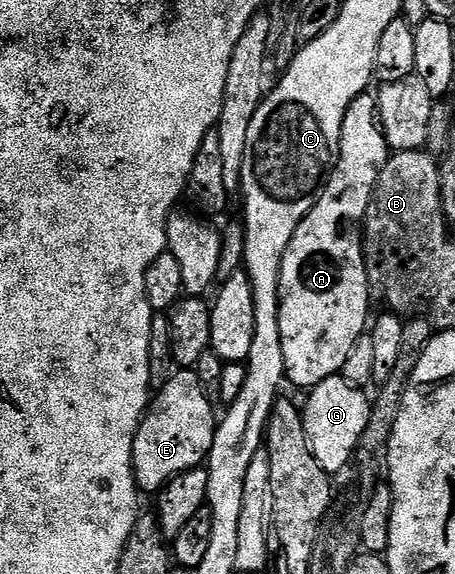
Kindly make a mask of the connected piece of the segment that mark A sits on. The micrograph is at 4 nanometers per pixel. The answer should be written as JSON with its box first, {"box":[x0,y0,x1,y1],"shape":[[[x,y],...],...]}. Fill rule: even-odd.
{"box":[280,91,390,391],"shape":[[[365,91],[350,103],[346,119],[342,123],[340,155],[321,188],[314,207],[304,217],[304,222],[294,231],[290,247],[282,259],[280,272],[280,318],[282,331],[282,359],[287,384],[297,385],[310,391],[318,383],[337,376],[346,359],[349,359],[354,343],[365,336],[370,325],[368,317],[368,268],[364,262],[364,239],[361,222],[364,220],[378,175],[390,156],[388,141],[378,120],[378,101],[371,92]]]}

